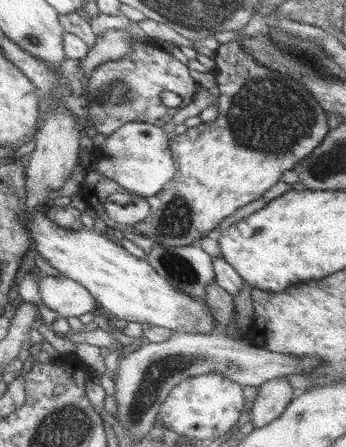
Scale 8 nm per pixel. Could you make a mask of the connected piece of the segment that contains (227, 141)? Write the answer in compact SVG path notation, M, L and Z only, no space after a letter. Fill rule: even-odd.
M232 39L219 46L214 60L219 72L214 74L220 96L217 98L218 117L210 123L190 128L186 133L170 139L176 174L158 194L150 197L146 220L136 224L136 232L152 238L162 246L190 246L215 231L224 218L236 210L259 200L262 195L281 182L286 170L304 160L330 133L326 113L314 97L294 79L270 71L250 59L239 41Z

